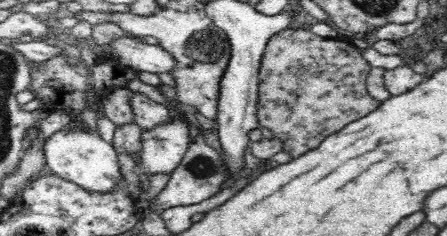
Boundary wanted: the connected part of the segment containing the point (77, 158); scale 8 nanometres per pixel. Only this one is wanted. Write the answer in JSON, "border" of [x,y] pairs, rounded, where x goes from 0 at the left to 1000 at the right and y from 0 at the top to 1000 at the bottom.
{"border":[[[83,517],[54,555],[49,614],[51,623],[72,623],[85,593],[94,593],[98,691],[110,703],[110,725],[152,767],[163,767],[197,809],[237,818],[242,801],[251,801],[260,784],[262,758],[268,754],[262,640],[253,614],[224,585],[224,568],[195,534],[192,547],[166,547],[166,555],[152,555],[152,534],[145,534],[123,547],[112,581],[92,581],[92,538]]]}

